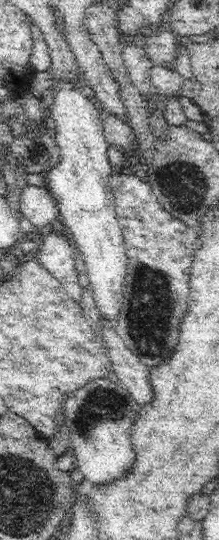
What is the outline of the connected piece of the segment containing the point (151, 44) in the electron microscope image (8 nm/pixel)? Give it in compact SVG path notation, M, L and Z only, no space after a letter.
M164 27L156 36L145 37L141 41L141 49L151 64L161 67L173 67L177 59L176 48L177 35Z

